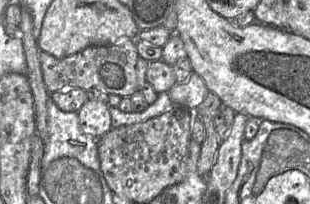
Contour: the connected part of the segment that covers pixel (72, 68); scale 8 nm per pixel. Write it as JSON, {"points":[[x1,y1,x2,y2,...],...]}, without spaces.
{"points":[[122,40,111,45,89,46,62,59,40,51,39,61,46,89,51,94,71,88,80,88,85,91,97,88,107,94,131,97,138,91,136,64,139,55,136,40]]}

